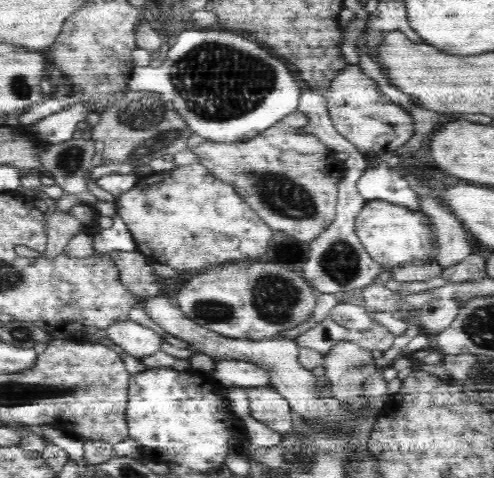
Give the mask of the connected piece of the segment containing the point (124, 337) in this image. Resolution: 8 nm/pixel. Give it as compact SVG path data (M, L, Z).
M132 320L116 321L116 324L112 324L105 331L117 349L126 351L139 359L161 350L163 343L162 337L152 329Z

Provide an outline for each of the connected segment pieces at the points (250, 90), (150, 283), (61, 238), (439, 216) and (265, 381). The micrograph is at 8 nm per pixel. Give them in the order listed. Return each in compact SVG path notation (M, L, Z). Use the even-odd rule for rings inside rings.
M183 27L167 48L167 58L159 67L135 66L127 91L156 92L172 103L173 109L183 120L191 134L202 136L208 143L236 143L250 140L296 111L300 98L300 85L293 79L291 70L270 56L255 42L240 40L228 32L206 32L210 29Z
M111 251L109 255L118 269L120 282L130 292L138 298L161 294L162 285L141 252Z
M48 210L48 220L46 226L48 226L48 246L44 250L42 257L45 260L54 260L63 253L76 232L78 232L80 221L70 216L70 212L62 212L58 210L51 212Z
M418 195L421 210L429 217L428 220L435 228L439 247L434 258L443 268L454 266L462 259L472 254L472 246L466 228L456 216L448 212L444 205L438 203L438 199L432 196Z
M245 360L215 361L214 368L214 378L225 387L254 388L270 386L268 372Z

